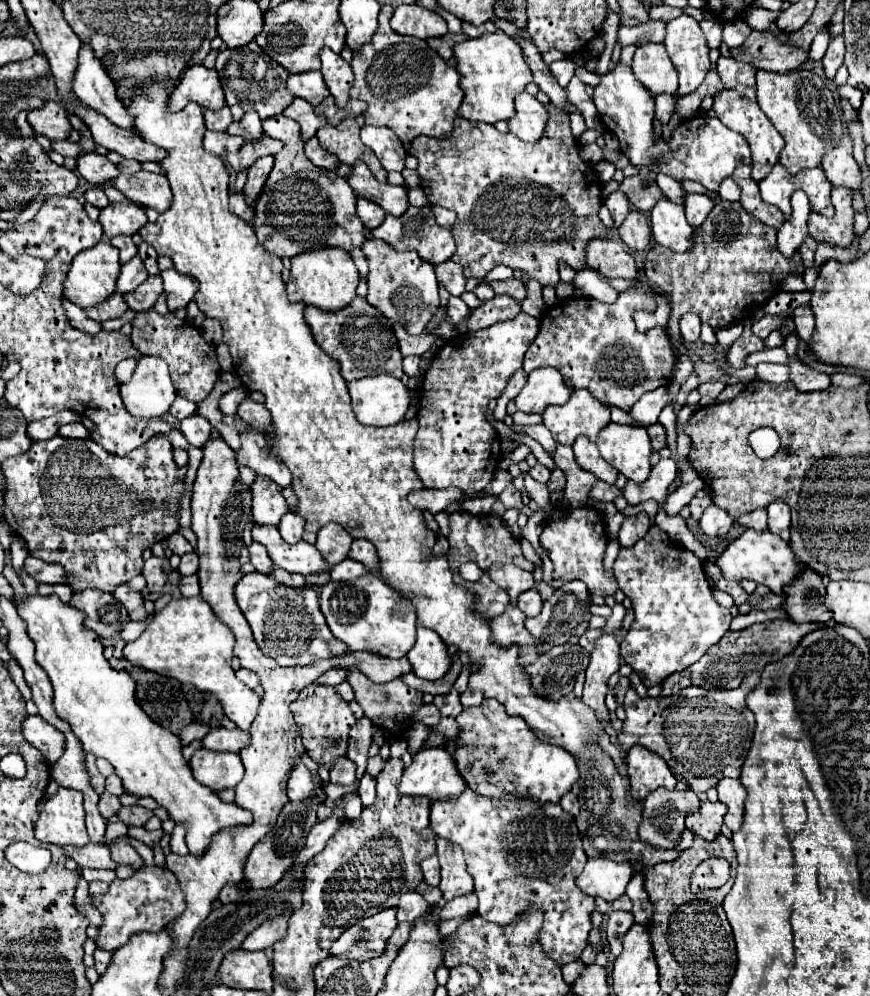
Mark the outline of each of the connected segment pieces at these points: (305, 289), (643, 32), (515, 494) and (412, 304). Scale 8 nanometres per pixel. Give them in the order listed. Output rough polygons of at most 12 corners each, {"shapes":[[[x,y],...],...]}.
{"shapes":[[[340,248],[294,256],[290,302],[340,310],[360,282]],[[666,22],[620,26],[622,46],[662,42]],[[510,484],[498,500],[504,508],[524,512],[520,492]],[[376,238],[366,300],[408,334],[440,306],[434,266]]]}

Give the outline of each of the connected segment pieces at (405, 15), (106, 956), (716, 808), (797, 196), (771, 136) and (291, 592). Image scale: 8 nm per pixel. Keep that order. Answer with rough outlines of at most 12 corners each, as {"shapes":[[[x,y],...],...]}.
{"shapes":[[[418,4],[394,10],[390,26],[416,38],[444,36],[448,24]],[[96,950],[94,968],[98,974],[104,974],[112,952]],[[702,802],[686,816],[686,828],[714,840],[724,824],[722,802]],[[792,194],[792,214],[778,230],[778,250],[790,258],[808,236],[810,204]],[[736,86],[714,96],[714,112],[742,134],[760,182],[778,162],[784,138],[756,102]],[[252,572],[234,588],[280,666],[346,652],[314,588]]]}

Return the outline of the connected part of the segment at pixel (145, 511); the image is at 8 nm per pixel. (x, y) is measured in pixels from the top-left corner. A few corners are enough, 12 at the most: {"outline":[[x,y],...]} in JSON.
{"outline":[[54,436],[2,462],[4,518],[114,592],[178,530],[172,444]]}

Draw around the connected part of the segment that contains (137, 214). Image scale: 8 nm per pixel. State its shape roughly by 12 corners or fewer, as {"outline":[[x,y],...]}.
{"outline":[[136,202],[108,204],[98,220],[104,236],[132,236],[148,222]]}

